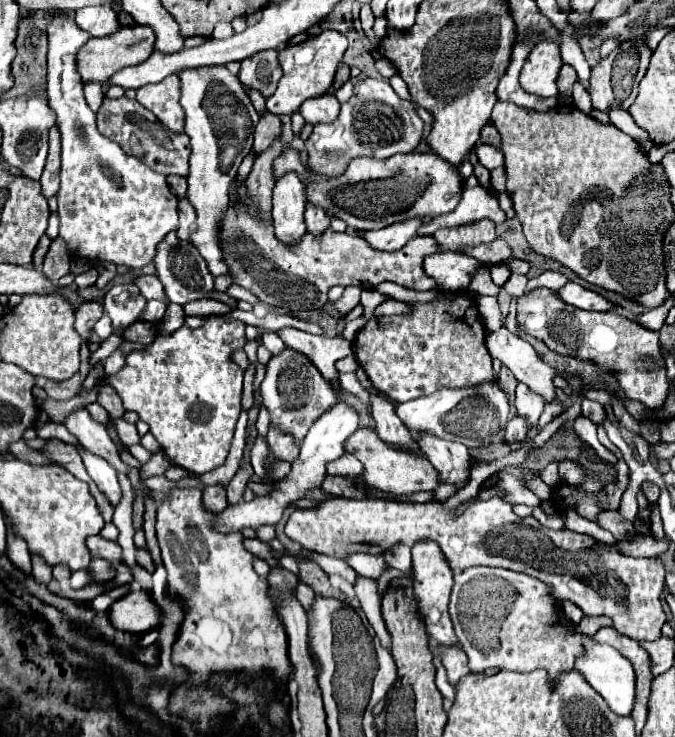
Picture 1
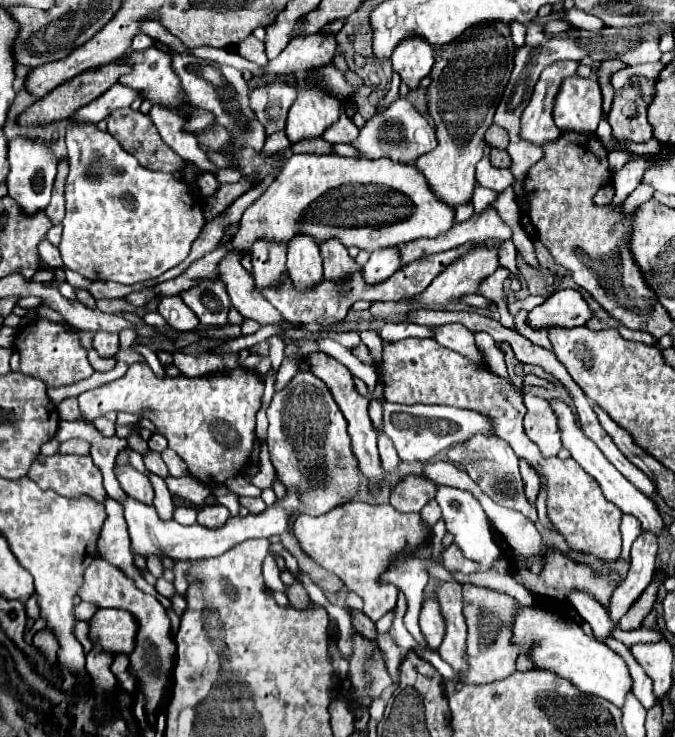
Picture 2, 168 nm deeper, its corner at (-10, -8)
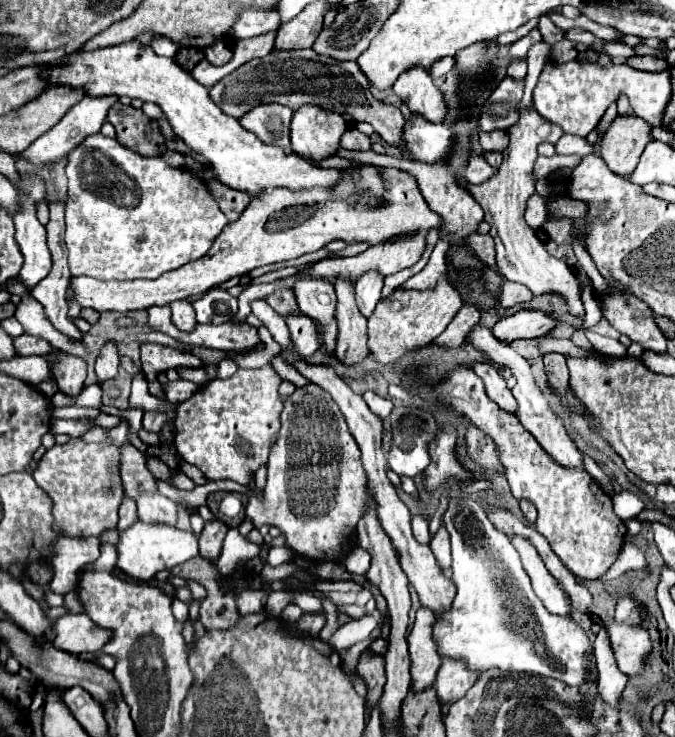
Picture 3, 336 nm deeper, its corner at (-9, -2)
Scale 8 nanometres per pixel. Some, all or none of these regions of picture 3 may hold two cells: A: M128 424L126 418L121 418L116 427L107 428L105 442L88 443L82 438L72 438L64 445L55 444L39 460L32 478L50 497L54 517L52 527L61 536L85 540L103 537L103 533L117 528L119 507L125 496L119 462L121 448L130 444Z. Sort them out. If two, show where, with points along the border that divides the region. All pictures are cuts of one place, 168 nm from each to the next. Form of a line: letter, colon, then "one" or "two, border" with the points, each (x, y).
A: one

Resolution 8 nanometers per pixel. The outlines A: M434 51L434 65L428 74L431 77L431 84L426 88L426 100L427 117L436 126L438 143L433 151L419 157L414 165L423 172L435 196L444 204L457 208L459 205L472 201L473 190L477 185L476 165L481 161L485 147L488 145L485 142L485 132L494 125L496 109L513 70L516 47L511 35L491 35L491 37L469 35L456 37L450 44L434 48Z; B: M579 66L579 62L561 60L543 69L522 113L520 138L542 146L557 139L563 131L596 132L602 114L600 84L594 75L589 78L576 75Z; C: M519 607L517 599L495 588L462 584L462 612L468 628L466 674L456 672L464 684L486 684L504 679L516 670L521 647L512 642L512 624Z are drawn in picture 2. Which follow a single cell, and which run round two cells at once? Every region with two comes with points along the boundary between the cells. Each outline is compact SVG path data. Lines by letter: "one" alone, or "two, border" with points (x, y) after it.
A: one
B: two, border (575, 75), (562, 81), (551, 108), (553, 122), (562, 131)
C: one

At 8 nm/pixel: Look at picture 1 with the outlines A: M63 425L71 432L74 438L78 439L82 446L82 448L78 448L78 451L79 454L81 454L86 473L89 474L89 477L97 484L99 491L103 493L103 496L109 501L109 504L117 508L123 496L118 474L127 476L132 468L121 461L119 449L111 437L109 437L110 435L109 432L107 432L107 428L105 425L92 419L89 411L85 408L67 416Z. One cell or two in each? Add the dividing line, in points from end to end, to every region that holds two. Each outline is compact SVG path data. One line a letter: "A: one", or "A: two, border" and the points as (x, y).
A: two, border (82, 448), (84, 447), (94, 455), (100, 456), (118, 473)

